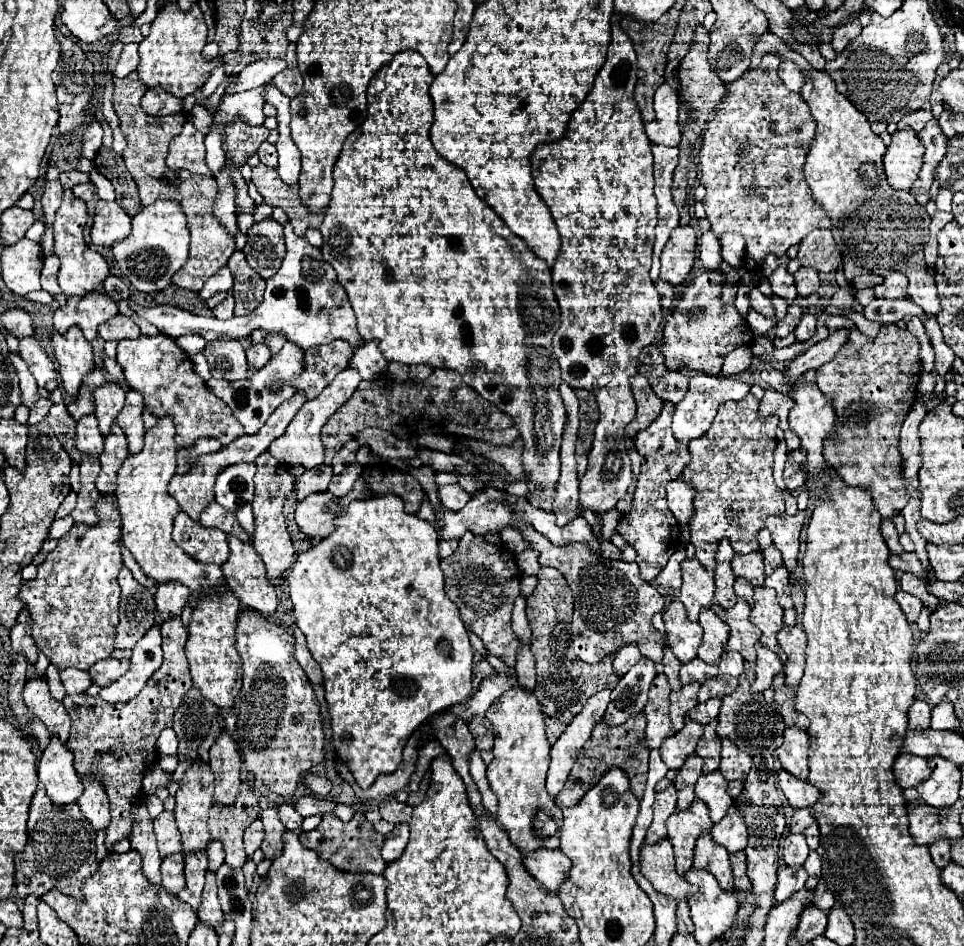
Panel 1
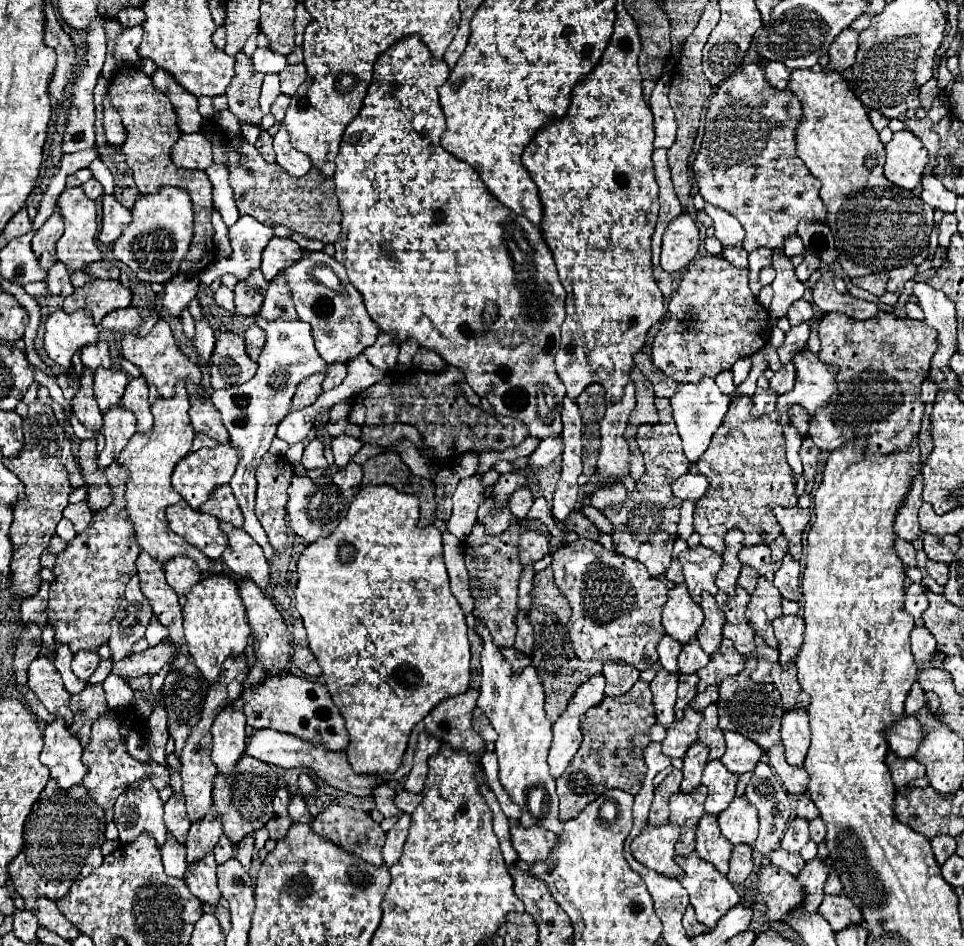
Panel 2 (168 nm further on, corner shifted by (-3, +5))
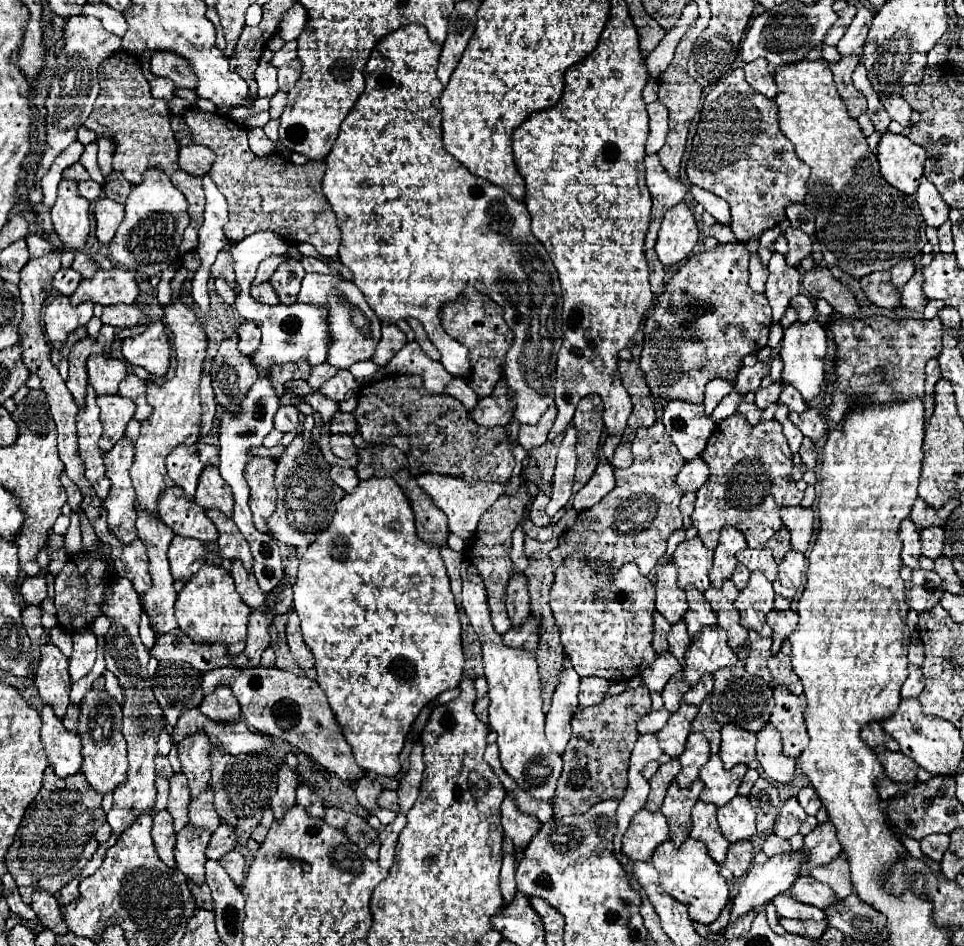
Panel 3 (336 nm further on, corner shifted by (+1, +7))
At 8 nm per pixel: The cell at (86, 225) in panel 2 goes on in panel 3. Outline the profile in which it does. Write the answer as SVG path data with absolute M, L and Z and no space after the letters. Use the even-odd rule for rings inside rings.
M63 179L59 183L57 201L51 207L51 221L61 243L69 249L85 245L89 235L89 201L79 195L77 181Z

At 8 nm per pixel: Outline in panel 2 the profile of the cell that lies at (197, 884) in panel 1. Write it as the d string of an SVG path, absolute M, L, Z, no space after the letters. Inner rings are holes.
M211 809L203 821L193 823L189 829L187 841L185 841L189 867L193 867L197 861L201 861L201 857L205 857L205 853L213 851L213 847L221 835L223 835L221 819L215 809Z

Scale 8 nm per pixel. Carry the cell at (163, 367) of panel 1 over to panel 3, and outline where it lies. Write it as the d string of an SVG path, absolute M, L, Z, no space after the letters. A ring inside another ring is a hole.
M161 321L151 323L143 333L123 341L123 357L131 365L145 367L153 377L163 377L171 363L171 343Z

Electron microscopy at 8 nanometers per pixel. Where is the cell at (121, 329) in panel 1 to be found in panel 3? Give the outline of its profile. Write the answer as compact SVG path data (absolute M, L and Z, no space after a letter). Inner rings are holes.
M135 303L133 305L107 305L103 309L101 321L117 329L135 327L141 321L141 309Z

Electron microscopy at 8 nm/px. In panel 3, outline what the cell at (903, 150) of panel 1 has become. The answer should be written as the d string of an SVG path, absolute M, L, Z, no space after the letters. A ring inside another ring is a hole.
M885 133L877 147L877 159L883 179L905 195L917 193L923 177L925 149L915 145L907 135Z

